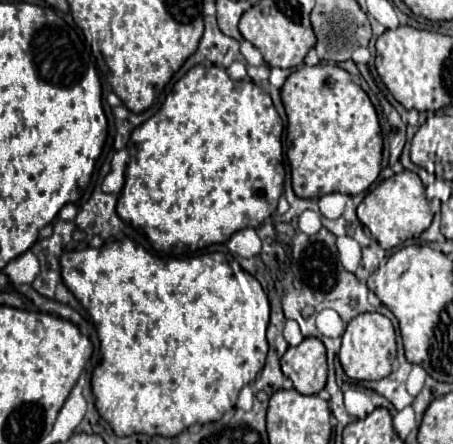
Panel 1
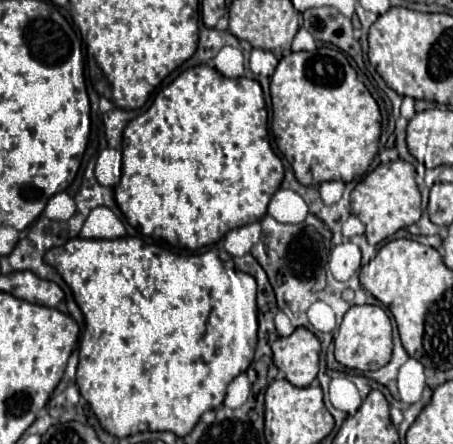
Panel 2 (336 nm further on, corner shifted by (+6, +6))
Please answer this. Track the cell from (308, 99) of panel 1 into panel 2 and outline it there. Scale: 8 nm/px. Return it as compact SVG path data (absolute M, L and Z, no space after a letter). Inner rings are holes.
M318 48L314 52L290 52L282 56L270 78L272 94L272 134L278 150L292 164L296 180L304 186L316 186L326 180L352 182L362 178L376 152L380 138L380 110L368 88L358 80L348 58L340 50Z

